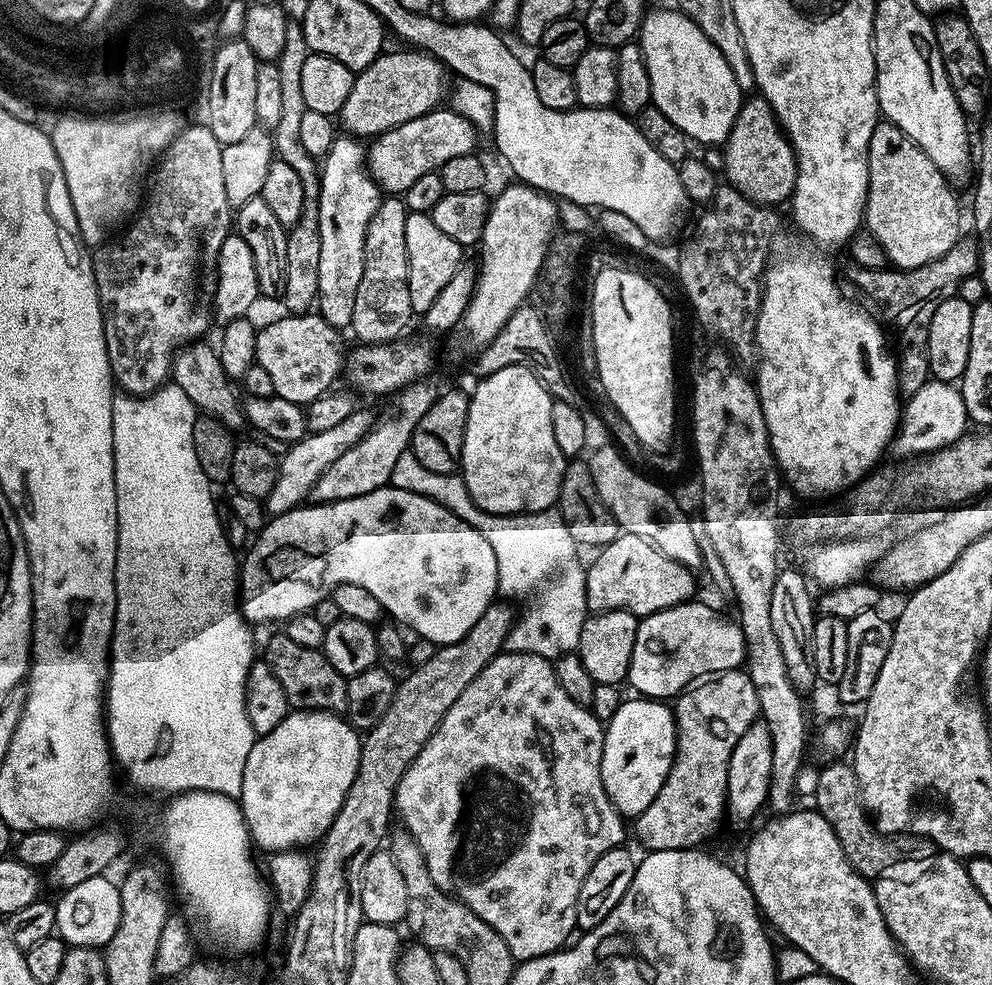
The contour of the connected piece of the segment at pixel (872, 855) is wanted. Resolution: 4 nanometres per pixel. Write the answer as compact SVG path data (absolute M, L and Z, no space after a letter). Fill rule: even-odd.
M828 763L832 764L826 765L816 776L816 804L814 804L814 808L815 811L822 813L826 822L830 822L846 858L854 866L856 872L865 878L879 878L893 871L892 867L899 862L900 856L904 860L928 862L937 855L938 849L935 842L928 839L927 836L904 834L896 839L879 832L868 809L864 806L860 783L851 763Z

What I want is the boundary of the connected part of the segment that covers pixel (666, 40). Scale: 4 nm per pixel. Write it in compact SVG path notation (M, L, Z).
M672 8L649 11L640 23L638 43L650 74L652 104L662 110L662 114L666 114L666 118L670 118L670 122L674 122L674 126L678 126L678 130L682 130L689 141L696 143L697 140L700 146L723 145L738 118L742 89L734 78L734 70L730 70L730 62L722 58L722 50L718 50L718 46L714 46L714 42L702 34L702 30L685 12Z

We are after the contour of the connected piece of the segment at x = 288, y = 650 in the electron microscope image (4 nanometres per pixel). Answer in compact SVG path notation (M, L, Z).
M277 634L269 638L268 649L265 652L263 649L262 656L267 660L270 670L274 670L274 678L282 682L282 690L286 690L289 709L337 714L347 709L347 679L338 670L334 670L334 666L330 666L321 649L298 646L298 642L292 641L289 636Z

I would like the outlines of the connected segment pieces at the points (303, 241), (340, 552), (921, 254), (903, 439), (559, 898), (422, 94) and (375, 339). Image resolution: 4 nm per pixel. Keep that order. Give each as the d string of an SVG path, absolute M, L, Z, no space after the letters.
M289 23L286 30L286 43L278 61L278 74L282 85L282 115L274 129L274 152L282 162L294 166L295 173L302 180L304 209L293 228L287 229L286 250L284 251L284 279L282 297L289 313L304 314L316 303L318 294L318 253L322 251L322 238L318 230L318 200L320 198L320 174L317 157L306 154L300 136L300 120L304 113L302 98L302 66L310 55L306 46L304 29L299 23Z
M385 486L378 490L370 490L370 494L362 494L358 498L346 498L329 504L308 502L299 508L291 508L280 516L272 516L269 521L269 524L261 530L260 537L257 540L255 537L251 541L250 547L243 553L242 563L238 568L238 607L249 625L272 624L275 620L287 622L290 618L302 615L303 612L312 612L318 606L318 602L329 599L335 593L339 584L353 584L370 590L370 594L374 594L374 598L378 598L381 609L387 615L389 612L393 616L389 617L397 625L403 626L405 629L413 628L422 639L429 640L432 646L443 646L466 638L466 634L470 634L474 622L478 622L478 618L482 618L482 614L486 614L488 607L497 599L498 558L494 558L494 549L490 546L490 542L486 542L486 538L482 538L482 534L478 530L474 530L474 526L462 522L462 518L458 518L453 512L447 512L441 504L422 494Z
M887 122L877 123L874 134L870 134L868 147L868 197L863 223L867 232L878 238L891 267L903 270L926 266L942 258L942 254L946 254L946 250L961 239L960 204L948 184L951 184L949 177L943 176L938 166L934 166L922 149L910 137L902 134L902 130L898 130L898 126Z
M929 379L929 384L924 384L912 397L907 397L906 403L902 408L900 418L900 427L894 437L894 452L900 458L919 458L925 454L931 454L938 451L939 448L950 446L959 440L961 436L969 431L970 421L968 419L968 411L966 410L966 402L962 398L959 387L955 383Z
M505 650L480 671L478 678L474 678L474 682L470 682L462 694L458 694L458 702L450 706L418 758L414 758L398 782L395 815L404 823L401 824L403 831L410 833L414 842L418 842L418 850L426 862L426 870L430 870L430 878L434 878L434 886L438 886L438 890L447 896L461 900L467 908L474 910L474 914L478 914L478 918L482 918L482 922L498 930L517 961L559 952L573 939L572 932L577 931L578 894L582 890L582 882L586 882L586 874L590 874L594 862L598 862L606 850L621 847L625 843L625 821L610 802L606 786L602 786L604 730L605 725L592 713L591 707L574 702L574 698L570 698L570 694L558 686L556 669L549 657Z
M424 50L404 51L408 52L385 51L353 77L350 94L338 113L345 133L362 140L374 138L386 130L394 130L394 126L402 126L402 122L410 122L441 107L443 100L440 99L446 96L443 63Z
M384 198L370 218L364 243L364 273L362 282L358 282L358 298L354 298L354 318L350 325L360 344L386 344L403 337L408 319L413 319L406 258L408 214L403 199Z

